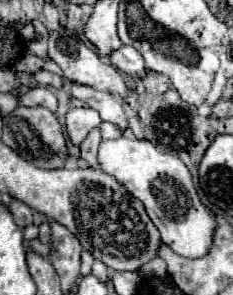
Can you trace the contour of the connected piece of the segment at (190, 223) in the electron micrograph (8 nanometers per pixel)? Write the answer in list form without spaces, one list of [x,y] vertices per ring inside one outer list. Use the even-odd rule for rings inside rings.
[[[121,136],[101,142],[99,166],[145,204],[149,218],[161,232],[163,244],[167,244],[173,252],[185,258],[203,258],[211,250],[217,228],[215,218],[201,204],[191,172],[177,154],[167,152],[163,146],[151,144],[149,140],[129,140]]]

